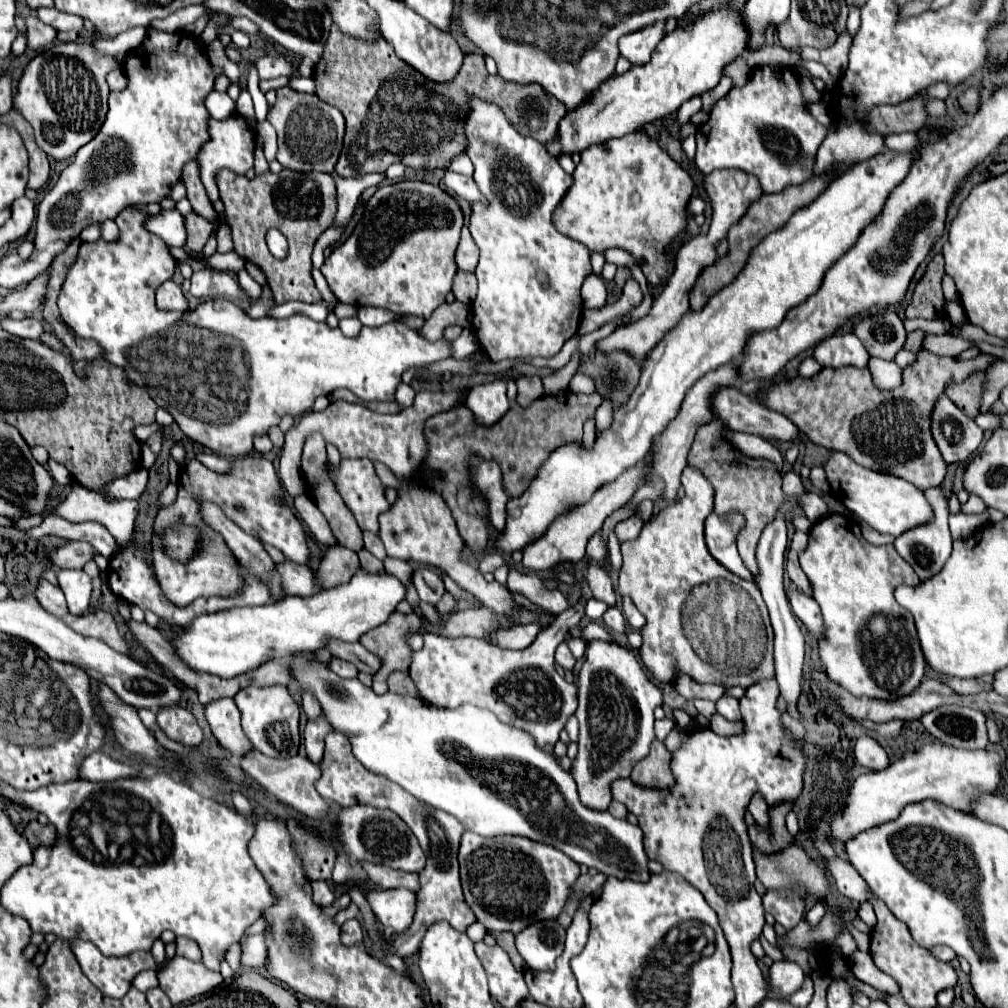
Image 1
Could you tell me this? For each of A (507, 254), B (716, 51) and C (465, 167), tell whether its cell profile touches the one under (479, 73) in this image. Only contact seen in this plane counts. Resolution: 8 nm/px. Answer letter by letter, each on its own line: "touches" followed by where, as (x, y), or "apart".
A: touches (502, 113)
B: touches (557, 127)
C: touches (454, 158)

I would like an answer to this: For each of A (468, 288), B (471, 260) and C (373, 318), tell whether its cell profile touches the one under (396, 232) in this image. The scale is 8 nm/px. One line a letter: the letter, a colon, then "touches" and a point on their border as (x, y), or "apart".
A: touches (452, 280)
B: touches (460, 232)
C: touches (380, 307)

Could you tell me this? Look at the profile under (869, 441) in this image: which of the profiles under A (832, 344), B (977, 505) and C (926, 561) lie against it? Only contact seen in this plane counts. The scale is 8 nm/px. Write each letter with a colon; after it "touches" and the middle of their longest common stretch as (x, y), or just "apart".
A: touches (844, 366)
B: apart
C: touches (932, 486)

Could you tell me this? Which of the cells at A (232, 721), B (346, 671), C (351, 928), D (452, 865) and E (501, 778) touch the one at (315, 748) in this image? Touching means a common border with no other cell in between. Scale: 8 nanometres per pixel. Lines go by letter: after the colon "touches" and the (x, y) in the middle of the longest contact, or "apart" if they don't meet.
A: apart
B: apart
C: apart
D: touches (324, 747)
E: touches (327, 721)

